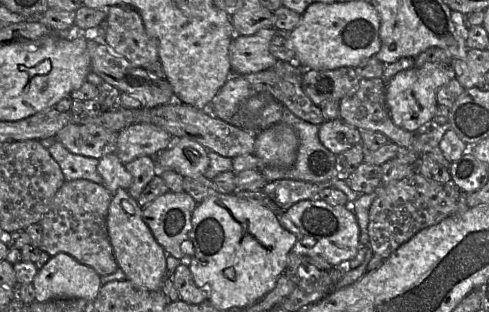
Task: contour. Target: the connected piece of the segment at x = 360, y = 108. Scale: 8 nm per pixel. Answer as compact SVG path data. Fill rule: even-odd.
M362 78L357 87L339 101L339 113L346 123L359 129L382 132L400 148L410 147L422 131L408 131L393 122L386 104L386 83L382 78Z

